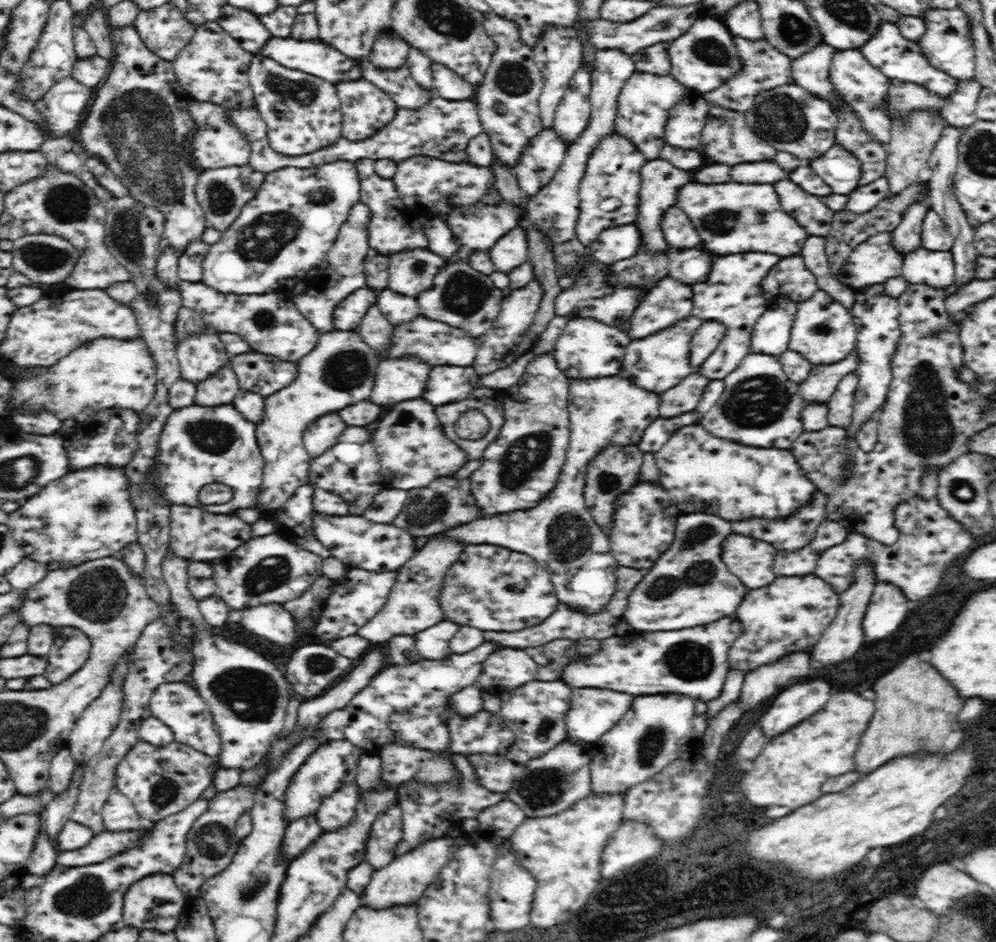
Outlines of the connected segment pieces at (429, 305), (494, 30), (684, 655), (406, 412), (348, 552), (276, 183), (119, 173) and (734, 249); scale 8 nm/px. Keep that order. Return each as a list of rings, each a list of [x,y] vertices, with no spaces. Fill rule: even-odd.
[[[444,264],[434,276],[434,288],[416,296],[420,315],[461,328],[470,336],[478,337],[492,328],[507,293],[496,288],[490,275],[476,272],[470,264]]]
[[[494,11],[484,14],[484,30],[495,42],[496,50],[488,70],[484,74],[484,80],[476,87],[474,103],[477,105],[480,121],[484,133],[490,138],[491,146],[500,165],[506,165],[511,172],[513,167],[519,164],[520,154],[526,149],[530,142],[543,130],[539,110],[539,96],[544,86],[542,73],[532,58],[532,49],[524,41],[521,41],[519,28],[513,20],[498,16]]]
[[[732,614],[700,628],[646,632],[626,646],[620,646],[620,638],[608,638],[602,642],[602,650],[596,656],[568,664],[562,678],[572,688],[606,688],[636,697],[686,695],[706,702],[720,696],[730,671],[728,648],[740,636],[740,622],[736,620],[736,614]]]
[[[424,398],[406,400],[394,404],[392,410],[378,422],[372,442],[378,450],[382,474],[390,488],[404,491],[424,488],[436,477],[450,477],[468,463],[462,448],[444,434],[434,408]]]
[[[313,514],[313,532],[328,547],[331,556],[340,558],[344,564],[370,572],[396,571],[416,554],[415,537],[397,526],[370,522],[363,515],[330,516]]]
[[[348,160],[268,173],[256,196],[203,257],[200,281],[229,295],[288,292],[308,270],[320,267],[348,212],[360,201],[360,178],[354,162]]]
[[[133,24],[112,28],[111,35],[117,57],[111,64],[106,82],[96,90],[96,98],[90,106],[88,118],[80,124],[83,148],[90,152],[90,156],[102,159],[134,199],[162,212],[165,220],[164,236],[170,236],[166,238],[170,242],[168,246],[176,249],[175,252],[178,252],[179,256],[186,251],[188,244],[200,241],[202,232],[207,228],[204,211],[194,193],[199,174],[188,164],[188,158],[184,156],[184,142],[190,132],[196,132],[190,114],[186,110],[188,103],[194,99],[189,97],[178,82],[171,61],[153,53],[140,39]]]
[[[686,184],[678,192],[676,206],[682,208],[690,216],[694,228],[700,230],[704,248],[720,256],[760,251],[780,258],[789,257],[800,254],[809,238],[806,229],[780,208],[772,184]]]

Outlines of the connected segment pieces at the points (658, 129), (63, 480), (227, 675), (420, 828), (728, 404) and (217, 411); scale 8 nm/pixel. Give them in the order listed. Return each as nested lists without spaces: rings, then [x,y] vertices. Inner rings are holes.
[[[636,71],[625,82],[618,95],[614,132],[623,138],[630,139],[647,160],[660,158],[660,148],[662,144],[667,144],[664,130],[669,120],[669,111],[676,104],[682,103],[684,97],[689,94],[690,89],[672,75],[658,76]]]
[[[96,465],[70,471],[53,480],[40,494],[32,496],[18,510],[9,513],[7,525],[16,542],[26,550],[25,556],[46,565],[49,571],[72,568],[88,560],[112,557],[122,548],[138,540],[136,510],[131,501],[131,484],[124,467]]]
[[[168,550],[162,572],[171,591],[172,604],[176,606],[179,616],[188,619],[193,626],[194,659],[191,678],[200,697],[212,711],[222,743],[220,754],[216,754],[213,760],[219,767],[245,771],[254,768],[264,758],[269,744],[284,729],[286,706],[290,698],[294,697],[294,692],[284,672],[259,650],[248,644],[234,644],[212,631],[213,626],[201,616],[199,601],[189,592],[189,564]]]
[[[452,755],[451,761],[459,776],[455,781],[448,781],[443,785],[432,785],[414,779],[398,788],[403,837],[396,845],[396,857],[419,847],[426,839],[446,836],[448,828],[460,826],[460,822],[466,818],[476,818],[485,808],[494,806],[505,798],[504,792],[490,792],[480,786],[475,777],[475,768],[464,755]]]
[[[750,353],[722,381],[722,397],[700,420],[716,438],[734,440],[744,446],[774,446],[786,450],[805,431],[800,418],[805,404],[799,394],[799,384],[788,379],[777,356]]]
[[[190,404],[186,408],[173,410],[166,418],[164,430],[160,434],[158,456],[152,464],[152,485],[158,495],[168,499],[168,503],[186,505],[214,512],[214,514],[232,514],[238,508],[250,508],[257,502],[260,485],[263,483],[263,466],[258,441],[256,440],[256,423],[248,420],[238,409],[230,404],[220,404],[214,408]],[[211,482],[226,484],[233,490],[233,498],[226,504],[205,505],[198,499],[202,486]]]

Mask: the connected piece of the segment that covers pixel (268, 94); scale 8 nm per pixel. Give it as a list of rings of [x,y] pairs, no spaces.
[[[254,56],[248,74],[256,109],[268,126],[268,141],[276,152],[286,156],[307,155],[335,144],[342,137],[341,103],[334,83],[286,68],[266,56]]]

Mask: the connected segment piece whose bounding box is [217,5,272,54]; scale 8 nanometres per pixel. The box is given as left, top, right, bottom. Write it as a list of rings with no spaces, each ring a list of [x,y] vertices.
[[[226,5],[222,6],[221,14],[217,18],[218,24],[252,54],[256,54],[272,36],[252,11]]]

